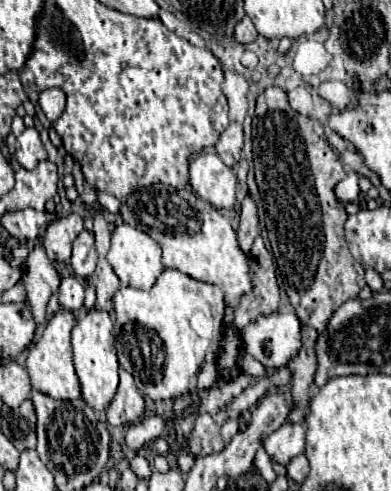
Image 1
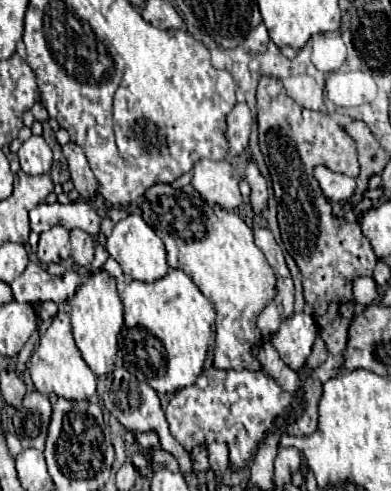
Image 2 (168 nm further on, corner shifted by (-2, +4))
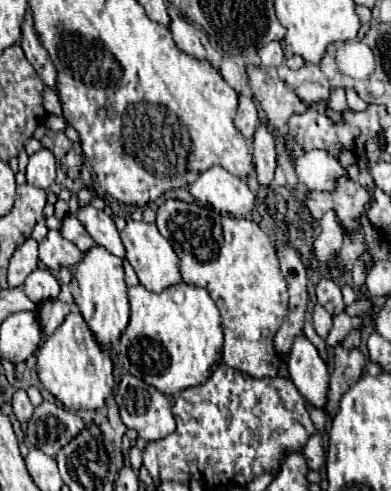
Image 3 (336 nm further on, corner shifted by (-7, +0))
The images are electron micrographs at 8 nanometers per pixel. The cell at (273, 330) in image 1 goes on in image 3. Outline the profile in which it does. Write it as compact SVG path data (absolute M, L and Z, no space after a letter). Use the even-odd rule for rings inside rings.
M297 335L287 355L287 369L299 393L315 407L323 409L323 395L327 395L327 365L317 347L305 337Z

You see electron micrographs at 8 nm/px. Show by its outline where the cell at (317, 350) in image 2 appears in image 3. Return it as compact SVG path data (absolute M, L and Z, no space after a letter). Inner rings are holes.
M345 311L339 313L339 315L333 315L333 329L331 329L331 333L327 335L327 339L325 339L327 347L339 345L339 343L345 339L345 335L347 335L355 325L357 325L357 327L363 327L363 319L361 319L361 317L349 317Z

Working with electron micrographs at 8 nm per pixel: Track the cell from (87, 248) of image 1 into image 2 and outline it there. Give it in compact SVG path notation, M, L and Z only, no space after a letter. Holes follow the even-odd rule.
M72 229L70 231L70 241L72 241L72 257L76 261L76 265L88 267L94 259L94 243L92 243L92 235L88 235L82 229Z

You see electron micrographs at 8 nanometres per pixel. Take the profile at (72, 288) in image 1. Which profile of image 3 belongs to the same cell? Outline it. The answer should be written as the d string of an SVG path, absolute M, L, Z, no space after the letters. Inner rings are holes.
M37 267L33 273L27 275L21 289L35 305L39 305L45 299L55 299L59 295L59 281L53 277L49 269Z

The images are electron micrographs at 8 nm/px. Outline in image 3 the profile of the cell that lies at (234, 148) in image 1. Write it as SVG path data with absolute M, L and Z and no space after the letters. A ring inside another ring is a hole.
M239 97L239 109L237 109L237 117L235 117L235 127L241 131L241 135L251 141L253 133L259 127L259 119L257 119L257 109L255 103L249 97Z

